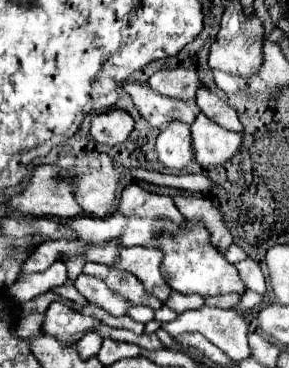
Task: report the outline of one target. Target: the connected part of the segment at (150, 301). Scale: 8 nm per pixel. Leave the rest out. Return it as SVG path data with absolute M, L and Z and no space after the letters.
M87 263L85 265L85 275L91 275L91 277L99 277L105 281L105 285L123 295L131 305L147 305L151 309L159 309L163 307L163 303L149 295L141 283L137 281L135 275L127 273L127 271L119 271L119 269L111 269L111 267L105 267L105 265L97 265L97 263Z

